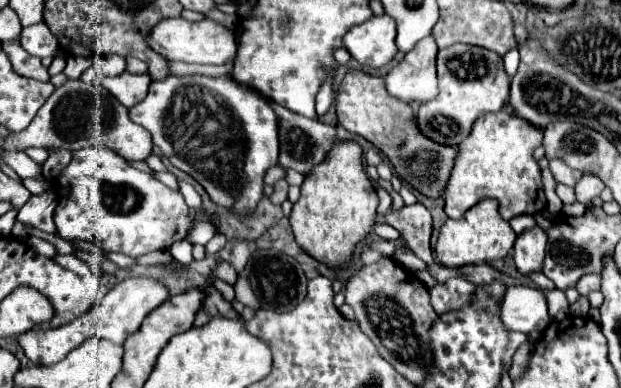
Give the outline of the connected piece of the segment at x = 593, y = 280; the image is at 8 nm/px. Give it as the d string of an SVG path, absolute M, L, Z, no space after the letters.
M586 274L586 276L580 278L580 282L576 284L576 290L578 290L582 296L588 296L590 292L600 290L600 284L602 284L600 274Z

